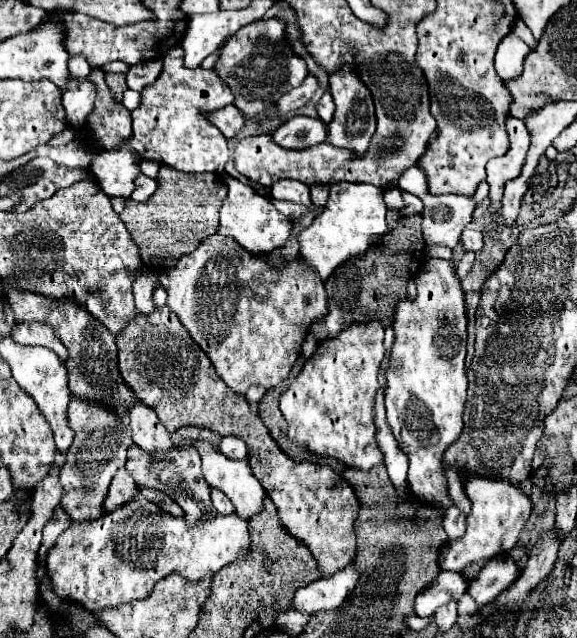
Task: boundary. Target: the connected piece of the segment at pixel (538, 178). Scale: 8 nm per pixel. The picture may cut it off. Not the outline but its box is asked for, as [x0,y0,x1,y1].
[525,157,557,203]

